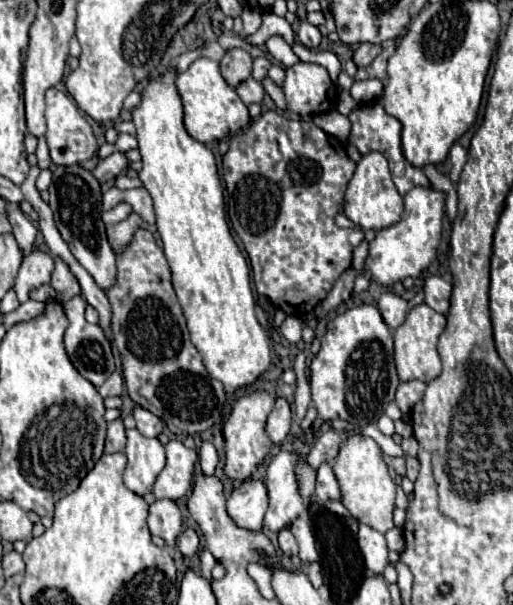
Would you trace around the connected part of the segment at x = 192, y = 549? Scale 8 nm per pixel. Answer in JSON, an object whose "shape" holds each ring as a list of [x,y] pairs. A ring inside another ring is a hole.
{"shape":[[[193,529],[183,531],[183,533],[179,535],[179,539],[177,539],[177,547],[175,547],[175,549],[181,551],[185,557],[195,555],[195,553],[199,551],[199,537],[197,537],[197,533],[195,533]]]}

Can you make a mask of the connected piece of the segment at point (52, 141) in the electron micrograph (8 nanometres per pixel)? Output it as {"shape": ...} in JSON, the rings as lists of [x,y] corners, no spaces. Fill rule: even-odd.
{"shape":[[[49,89],[47,91],[45,117],[47,117],[45,139],[47,139],[47,145],[49,145],[49,151],[51,151],[51,159],[53,159],[55,165],[57,163],[81,163],[81,161],[87,161],[87,159],[95,157],[97,141],[93,137],[91,125],[87,123],[87,119],[83,117],[83,113],[79,111],[79,107],[75,105],[75,101],[69,95],[65,95],[59,89]]]}

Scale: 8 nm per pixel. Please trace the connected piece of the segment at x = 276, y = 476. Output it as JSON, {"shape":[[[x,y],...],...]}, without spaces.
{"shape":[[[279,451],[269,467],[265,477],[265,487],[269,495],[269,509],[265,513],[263,527],[273,533],[289,527],[295,517],[305,509],[301,495],[297,495],[297,481],[293,479],[293,451]]]}

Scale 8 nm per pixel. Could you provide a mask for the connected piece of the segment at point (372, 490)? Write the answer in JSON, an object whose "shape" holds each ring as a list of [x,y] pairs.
{"shape":[[[351,435],[345,445],[341,445],[339,455],[335,459],[333,471],[337,475],[343,505],[351,511],[355,519],[361,523],[385,533],[393,529],[393,509],[395,509],[395,483],[389,477],[387,463],[383,461],[381,447],[365,435]]]}

